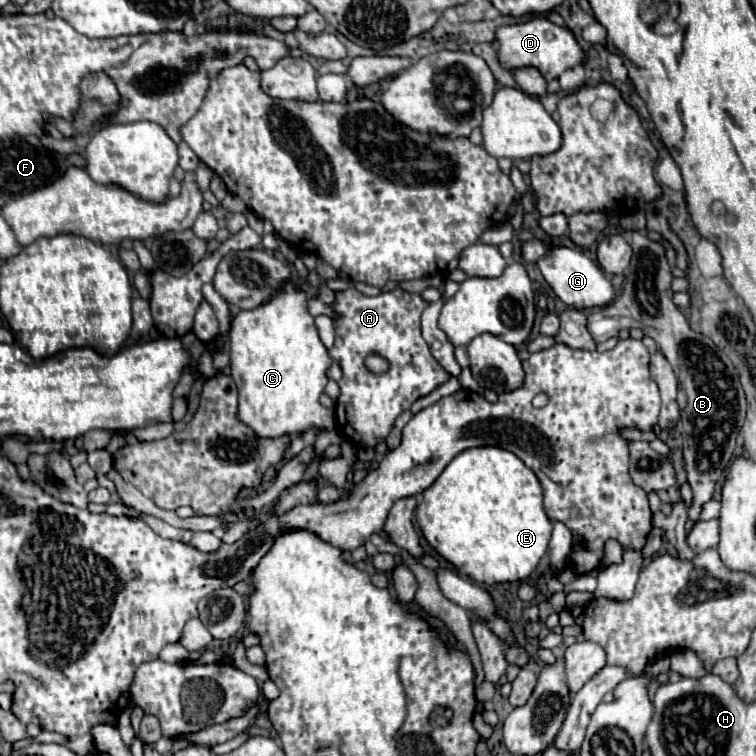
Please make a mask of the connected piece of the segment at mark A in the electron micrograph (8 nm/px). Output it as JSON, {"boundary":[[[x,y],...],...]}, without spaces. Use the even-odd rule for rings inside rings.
{"boundary":[[[355,287],[335,293],[335,345],[329,355],[341,365],[341,395],[335,405],[337,431],[359,447],[375,447],[391,433],[395,419],[407,411],[419,397],[425,397],[445,381],[449,373],[433,359],[421,337],[421,313],[429,303],[419,293],[407,293],[399,287],[377,297],[363,295]],[[367,355],[381,355],[389,361],[389,371],[375,375],[365,367]]]}

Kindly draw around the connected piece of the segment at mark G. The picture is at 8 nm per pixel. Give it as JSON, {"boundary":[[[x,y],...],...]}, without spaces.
{"boundary":[[[549,245],[547,253],[537,261],[537,267],[541,269],[541,275],[551,285],[555,295],[571,307],[583,309],[583,307],[595,307],[595,305],[609,305],[615,299],[615,289],[609,277],[577,249],[569,249],[563,245]]]}

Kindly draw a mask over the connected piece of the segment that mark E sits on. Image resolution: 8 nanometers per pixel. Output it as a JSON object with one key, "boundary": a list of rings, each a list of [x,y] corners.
{"boundary":[[[473,447],[461,451],[423,493],[417,505],[417,523],[427,543],[455,569],[477,583],[515,583],[525,581],[549,549],[553,521],[543,507],[543,487],[535,473],[511,451],[501,447]]]}

